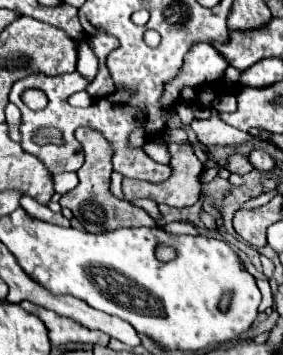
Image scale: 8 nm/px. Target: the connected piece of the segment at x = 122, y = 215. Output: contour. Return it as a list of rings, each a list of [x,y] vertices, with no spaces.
[[[80,127],[76,131],[76,139],[80,141],[80,145],[84,147],[86,153],[86,161],[84,165],[76,171],[80,183],[64,193],[60,197],[60,205],[68,207],[74,217],[82,223],[82,227],[90,233],[104,233],[104,231],[112,231],[116,227],[154,227],[156,221],[140,207],[124,201],[124,199],[116,199],[110,193],[110,175],[112,175],[112,147],[106,141],[106,137],[100,131],[88,129],[88,127]]]

